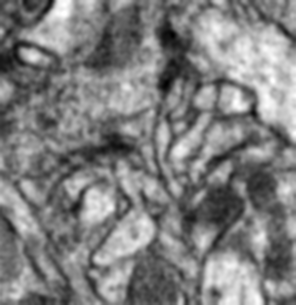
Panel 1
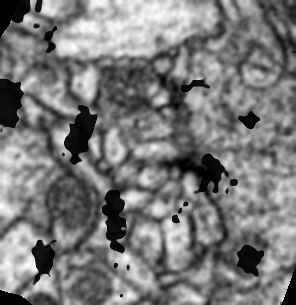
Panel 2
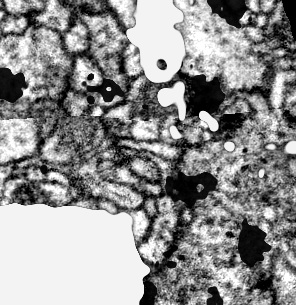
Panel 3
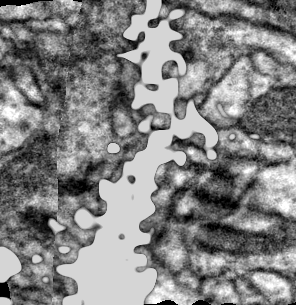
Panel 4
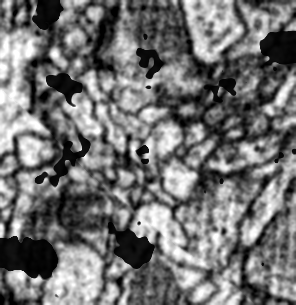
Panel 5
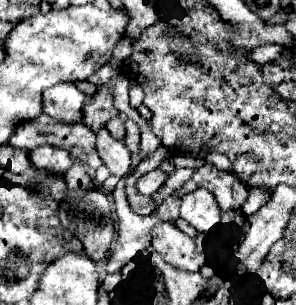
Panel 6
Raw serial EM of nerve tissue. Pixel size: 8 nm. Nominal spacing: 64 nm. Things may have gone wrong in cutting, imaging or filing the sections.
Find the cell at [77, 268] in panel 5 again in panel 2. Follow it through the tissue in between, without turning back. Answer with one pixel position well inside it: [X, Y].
[4, 267]

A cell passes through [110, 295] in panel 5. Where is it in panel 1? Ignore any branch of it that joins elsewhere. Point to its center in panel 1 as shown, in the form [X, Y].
[181, 256]

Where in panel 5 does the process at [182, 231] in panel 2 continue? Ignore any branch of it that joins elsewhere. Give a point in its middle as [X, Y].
[176, 178]

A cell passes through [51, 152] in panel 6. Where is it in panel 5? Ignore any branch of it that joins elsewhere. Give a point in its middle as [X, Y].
[33, 152]

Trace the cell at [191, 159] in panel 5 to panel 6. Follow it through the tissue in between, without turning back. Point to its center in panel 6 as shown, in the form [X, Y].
[178, 179]

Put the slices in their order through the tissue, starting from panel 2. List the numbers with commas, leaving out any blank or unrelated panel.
2, 3, 6, 1, 4, 5

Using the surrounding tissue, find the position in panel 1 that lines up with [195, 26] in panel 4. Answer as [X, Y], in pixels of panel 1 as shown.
[51, 218]

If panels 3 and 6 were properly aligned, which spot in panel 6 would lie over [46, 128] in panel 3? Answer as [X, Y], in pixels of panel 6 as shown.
[79, 252]

